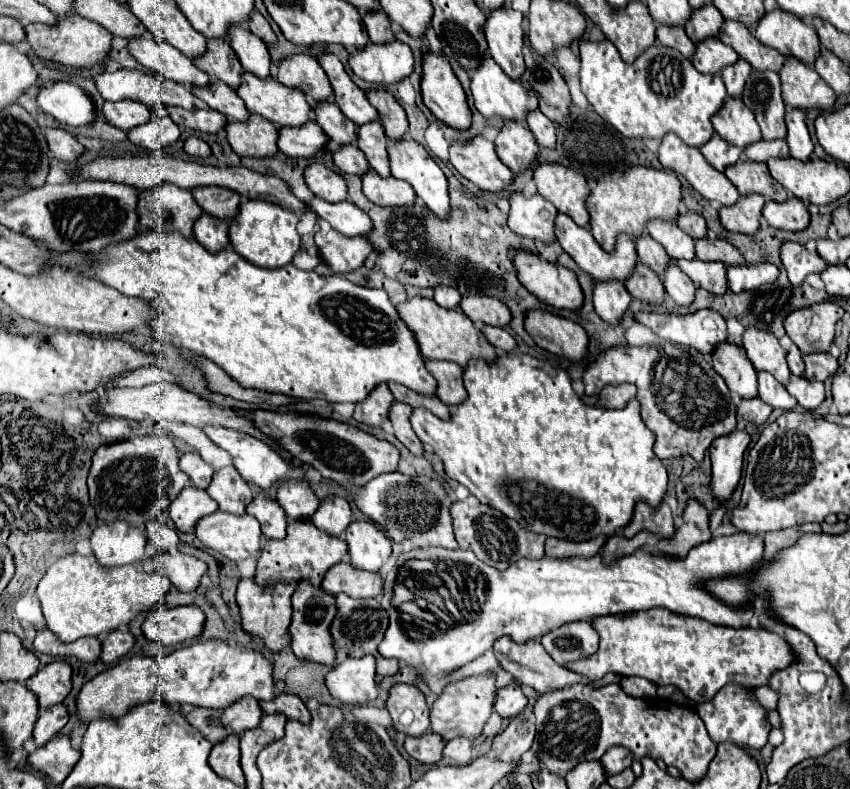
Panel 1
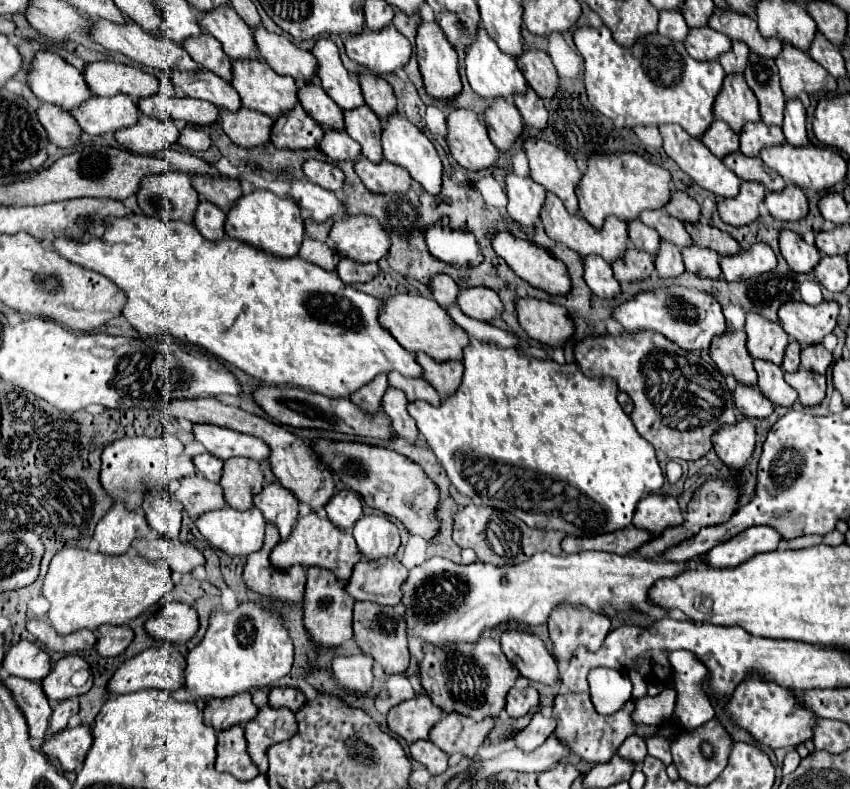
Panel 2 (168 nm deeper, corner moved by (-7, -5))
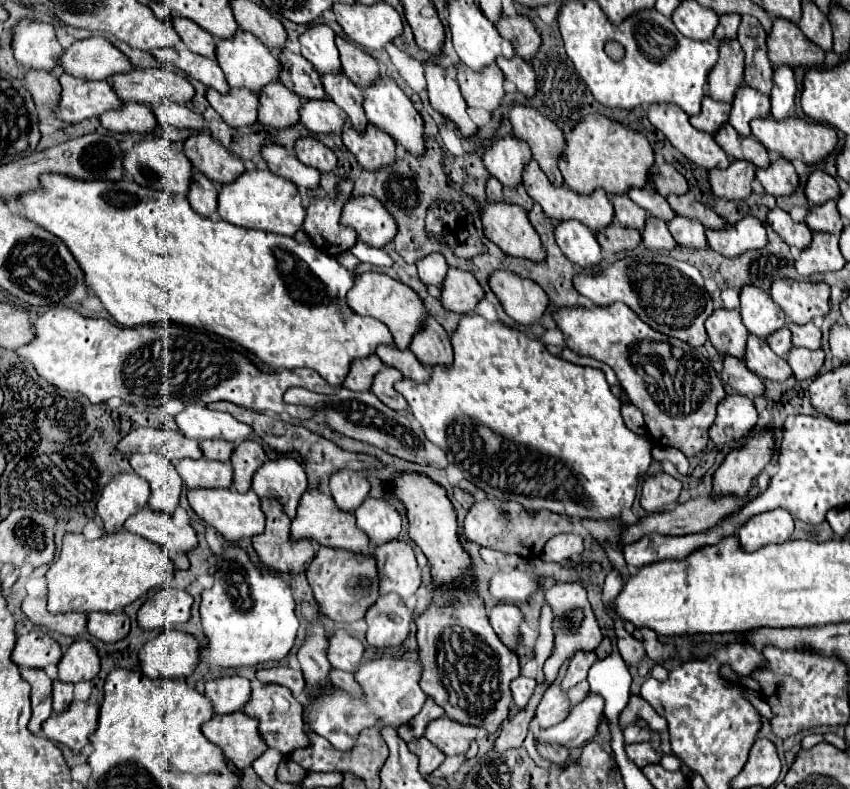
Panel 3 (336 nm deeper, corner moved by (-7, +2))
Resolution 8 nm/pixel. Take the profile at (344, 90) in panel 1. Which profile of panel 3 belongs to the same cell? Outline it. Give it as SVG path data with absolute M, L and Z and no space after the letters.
M315 25L307 29L301 37L301 55L313 63L319 75L335 73L341 75L341 59L335 45L335 33L327 25Z

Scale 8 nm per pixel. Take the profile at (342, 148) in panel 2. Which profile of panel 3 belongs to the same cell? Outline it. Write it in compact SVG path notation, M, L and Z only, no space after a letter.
M331 99L325 101L303 101L301 123L317 135L343 133L347 125L347 115Z

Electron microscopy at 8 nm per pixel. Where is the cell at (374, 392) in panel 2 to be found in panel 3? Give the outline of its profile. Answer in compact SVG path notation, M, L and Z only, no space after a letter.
M377 355L367 359L357 359L351 363L351 373L347 375L347 381L343 383L351 391L369 391L371 379L375 379L375 373L383 369L383 361L379 361Z

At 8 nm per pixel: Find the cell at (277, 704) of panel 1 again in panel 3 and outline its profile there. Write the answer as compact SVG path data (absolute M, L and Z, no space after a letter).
M275 667L275 669L261 669L257 671L257 679L263 685L283 685L287 689L291 689L295 699L303 697L303 689L305 689L305 681L301 675L301 669L291 669L291 667Z

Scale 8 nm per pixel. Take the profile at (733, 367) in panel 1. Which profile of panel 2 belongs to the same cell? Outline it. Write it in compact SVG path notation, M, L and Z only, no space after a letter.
M731 330L715 336L709 354L723 376L733 376L737 382L755 384L757 372L753 368L753 358L747 352L743 330Z

